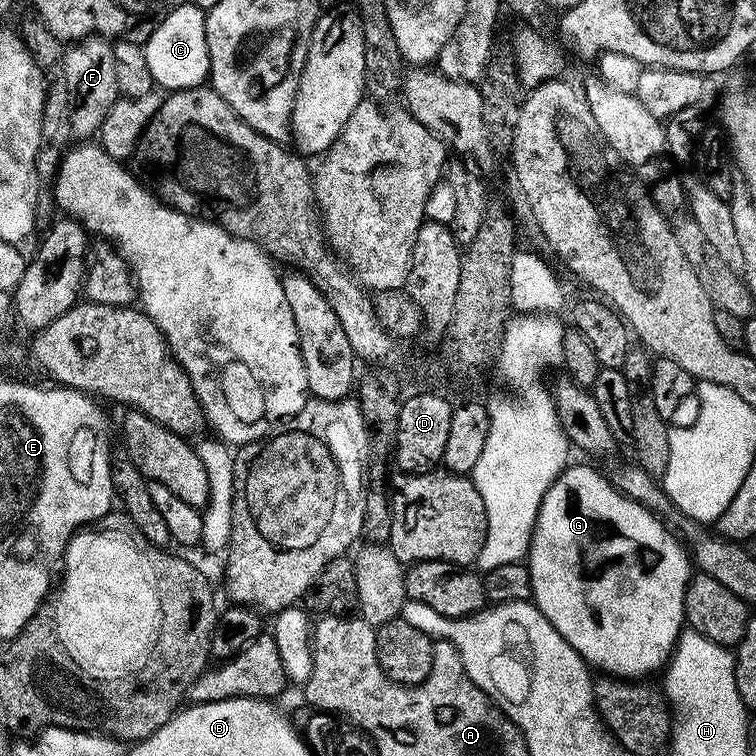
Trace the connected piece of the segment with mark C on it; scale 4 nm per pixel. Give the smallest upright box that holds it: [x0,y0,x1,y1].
[142,2,210,89]

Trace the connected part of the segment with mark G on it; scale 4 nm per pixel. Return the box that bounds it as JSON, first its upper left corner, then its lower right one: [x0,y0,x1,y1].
[526,463,694,682]

